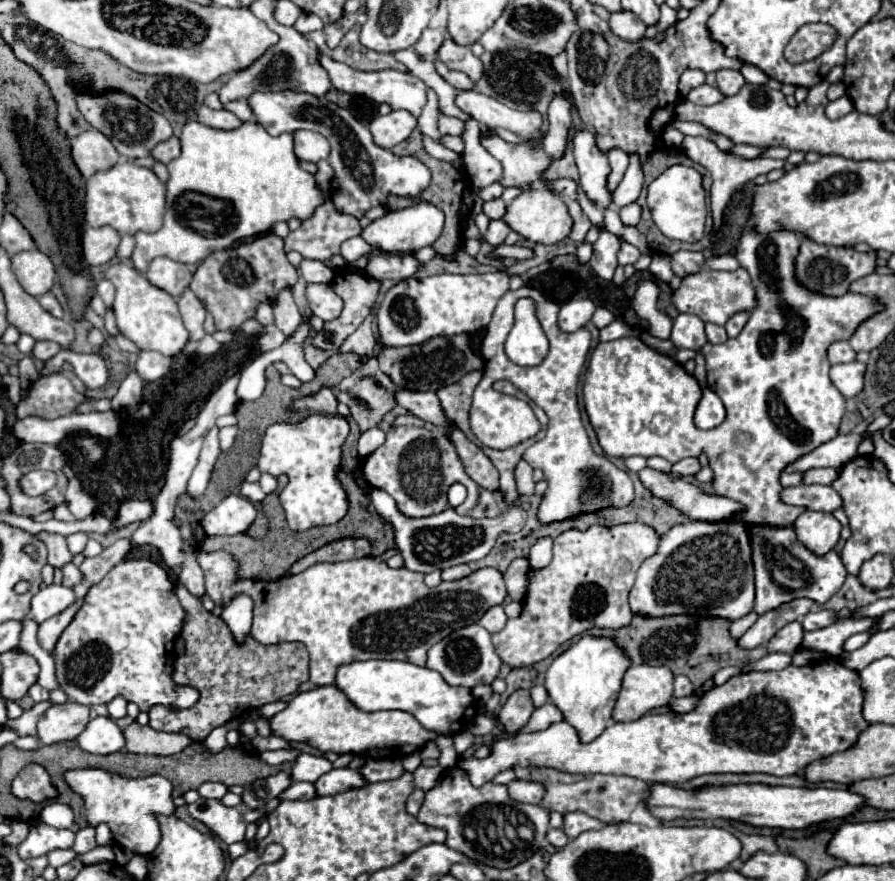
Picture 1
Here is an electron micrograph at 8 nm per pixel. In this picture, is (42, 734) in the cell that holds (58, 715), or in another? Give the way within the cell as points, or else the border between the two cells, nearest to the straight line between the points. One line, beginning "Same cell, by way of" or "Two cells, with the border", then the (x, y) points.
Same cell, by way of (50, 727)

